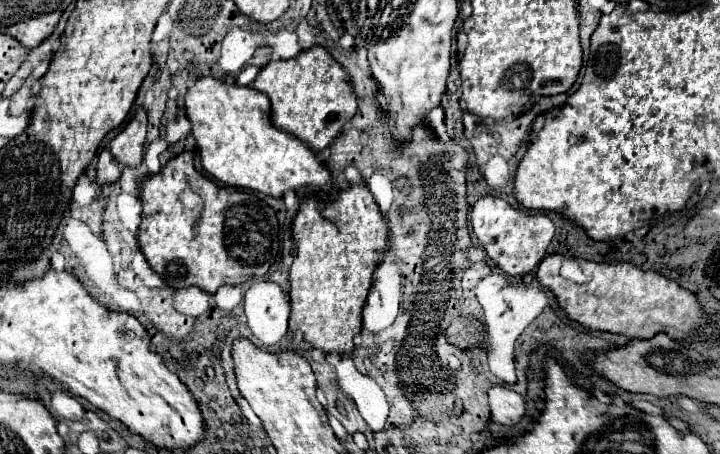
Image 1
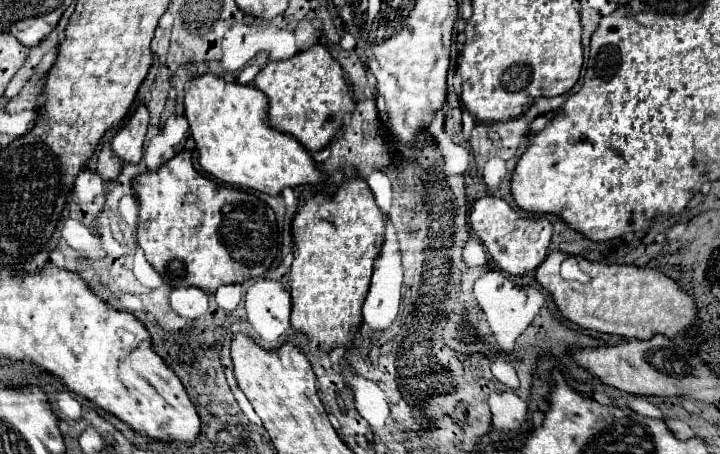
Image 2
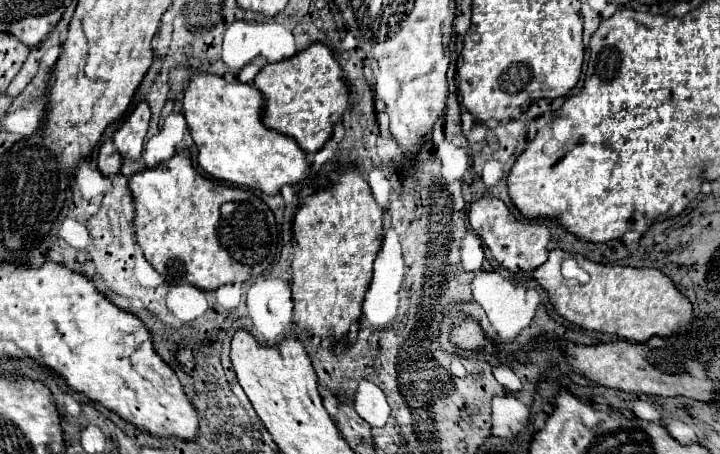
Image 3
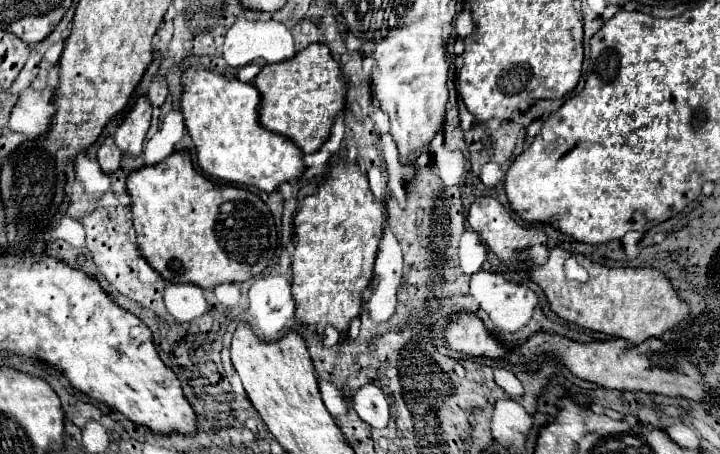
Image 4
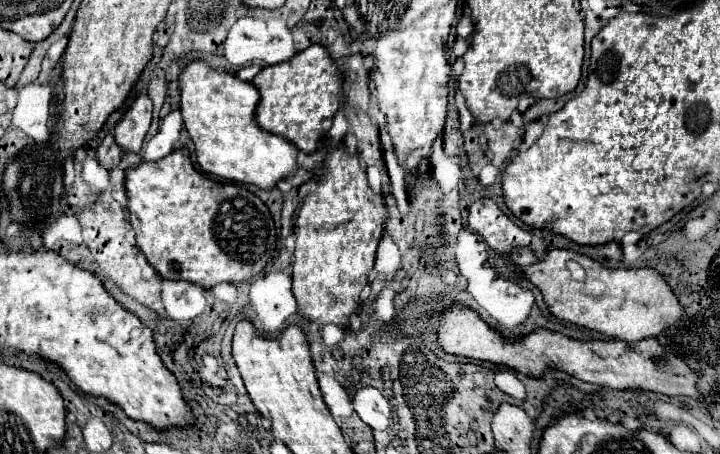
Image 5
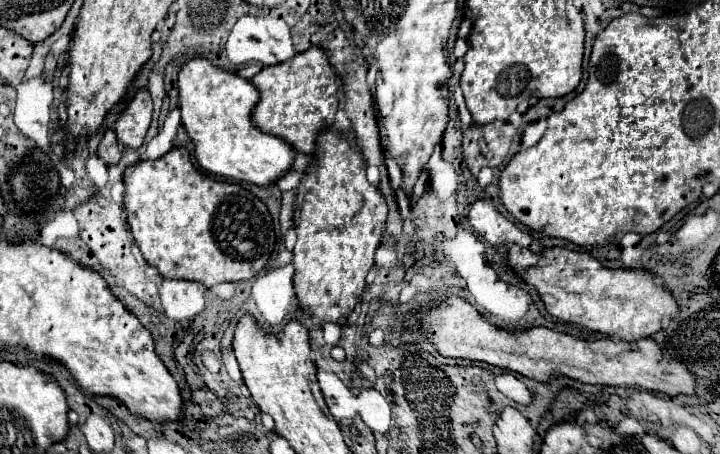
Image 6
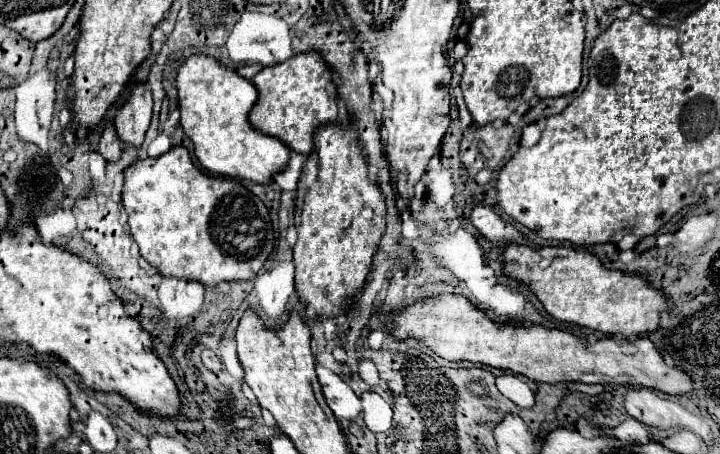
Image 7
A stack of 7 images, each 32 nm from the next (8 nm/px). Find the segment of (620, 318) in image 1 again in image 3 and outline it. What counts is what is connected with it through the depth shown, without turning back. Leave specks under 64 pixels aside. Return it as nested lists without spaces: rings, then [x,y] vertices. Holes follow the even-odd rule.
[[[556,248],[544,266],[534,268],[534,280],[546,290],[554,310],[572,324],[586,330],[614,334],[630,342],[646,342],[652,336],[670,336],[678,326],[692,318],[692,304],[680,296],[670,278],[654,268],[632,266],[604,266],[580,256],[580,266],[590,274],[588,284],[566,280],[560,272],[562,260],[570,254]]]

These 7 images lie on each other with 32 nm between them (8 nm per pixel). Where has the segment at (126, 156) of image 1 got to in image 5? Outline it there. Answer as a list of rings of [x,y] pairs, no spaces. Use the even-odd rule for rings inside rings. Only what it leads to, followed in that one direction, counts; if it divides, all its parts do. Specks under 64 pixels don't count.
[[[144,92],[138,94],[138,98],[128,106],[128,110],[114,128],[114,136],[120,148],[126,152],[140,152],[144,136],[150,128],[150,120],[152,120],[152,100]]]

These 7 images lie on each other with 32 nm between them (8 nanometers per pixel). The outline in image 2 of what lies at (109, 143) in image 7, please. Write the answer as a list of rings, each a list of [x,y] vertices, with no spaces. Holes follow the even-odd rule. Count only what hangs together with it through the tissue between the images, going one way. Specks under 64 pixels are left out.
[[[104,144],[100,154],[98,154],[98,174],[104,178],[104,180],[114,180],[118,174],[120,174],[120,158],[112,152],[112,146],[110,144]]]

